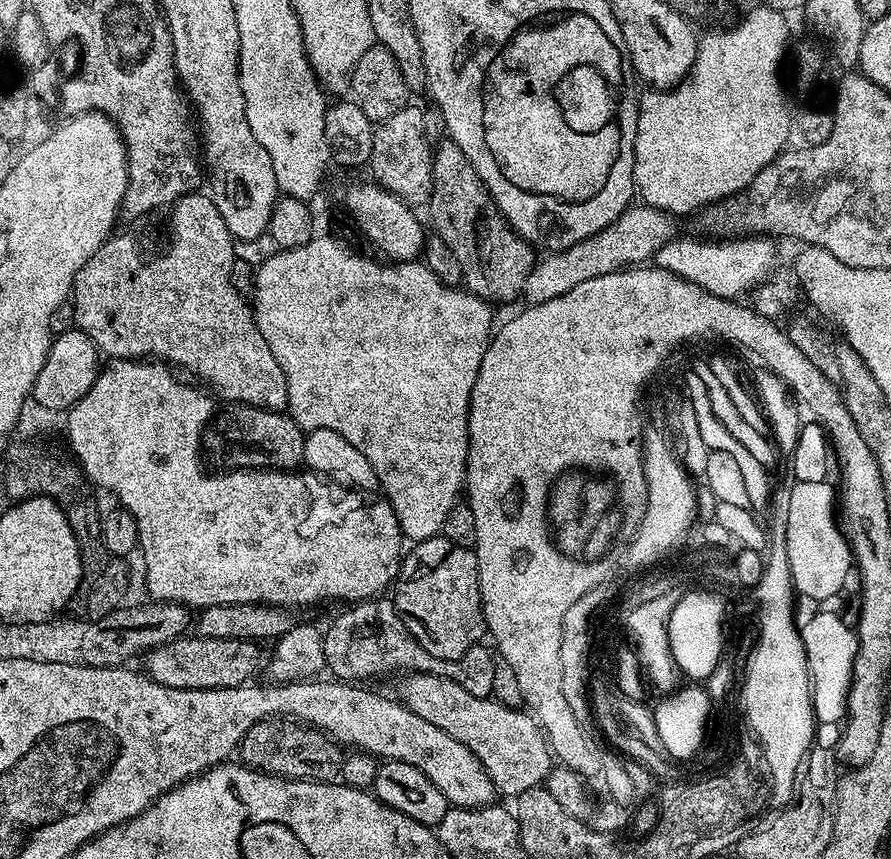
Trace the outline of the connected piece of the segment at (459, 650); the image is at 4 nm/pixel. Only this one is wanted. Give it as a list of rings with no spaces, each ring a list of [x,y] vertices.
[[[442,534],[413,543],[411,547],[412,553],[403,557],[390,599],[410,634],[431,656],[463,661],[468,651],[486,636],[475,551],[455,547]]]

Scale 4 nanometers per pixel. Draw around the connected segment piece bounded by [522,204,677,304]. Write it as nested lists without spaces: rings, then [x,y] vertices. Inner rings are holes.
[[[634,204],[627,208],[614,223],[602,229],[598,234],[583,239],[582,242],[567,245],[542,262],[533,265],[530,275],[524,283],[523,299],[528,304],[541,304],[550,298],[564,296],[581,282],[602,274],[623,271],[628,267],[637,267],[651,261],[663,245],[673,241],[677,235],[675,220],[660,208],[645,204]]]

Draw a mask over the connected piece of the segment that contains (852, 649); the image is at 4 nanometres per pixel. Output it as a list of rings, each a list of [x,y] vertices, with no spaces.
[[[820,612],[801,623],[800,637],[806,650],[808,672],[812,680],[812,704],[816,719],[821,725],[841,723],[847,715],[854,658],[859,644],[855,629],[832,612]]]

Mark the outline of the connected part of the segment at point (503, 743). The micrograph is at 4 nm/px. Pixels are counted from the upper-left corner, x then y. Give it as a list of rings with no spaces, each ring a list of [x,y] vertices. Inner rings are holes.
[[[414,672],[405,677],[398,693],[404,707],[469,748],[490,774],[497,793],[515,798],[547,781],[554,757],[539,723],[527,711],[507,708],[495,698],[470,694],[458,682],[432,672]]]

